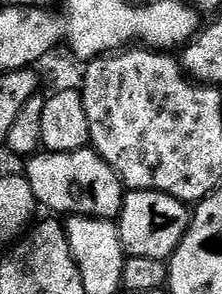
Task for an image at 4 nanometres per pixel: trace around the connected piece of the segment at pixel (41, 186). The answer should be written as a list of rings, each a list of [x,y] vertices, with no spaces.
[[[85,149],[74,153],[37,153],[27,163],[26,178],[41,208],[49,207],[52,210],[49,212],[64,217],[85,215],[91,219],[119,220],[126,188],[120,182],[118,173],[114,173],[114,169],[106,165],[97,151]]]

